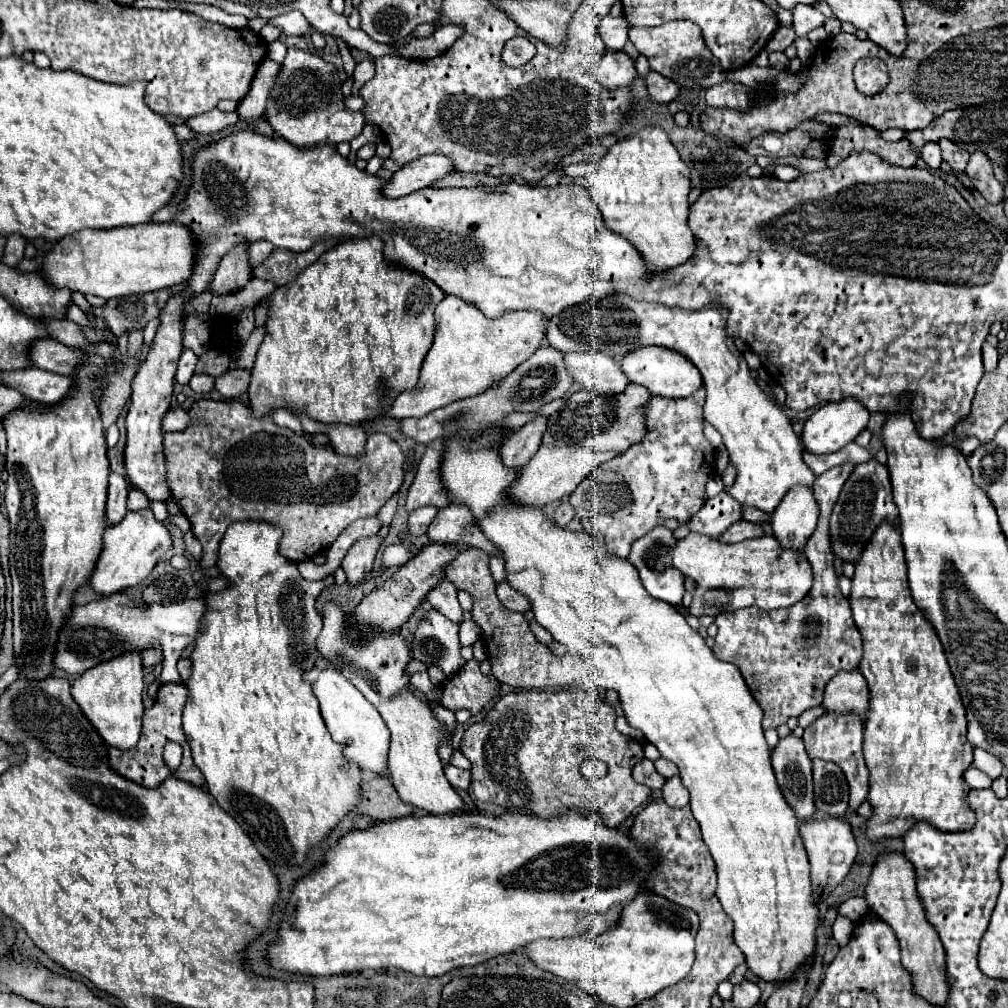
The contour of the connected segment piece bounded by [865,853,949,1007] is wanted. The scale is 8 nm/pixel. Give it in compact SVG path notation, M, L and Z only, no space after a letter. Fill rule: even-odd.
M891 853L885 855L875 867L869 877L865 889L865 901L873 909L873 913L889 923L901 943L901 961L905 971L913 977L913 993L927 999L937 1007L945 1007L949 1001L949 983L947 983L947 969L945 969L945 951L935 933L933 925L925 919L925 911L921 907L921 899L917 897L915 889L915 871L903 855Z

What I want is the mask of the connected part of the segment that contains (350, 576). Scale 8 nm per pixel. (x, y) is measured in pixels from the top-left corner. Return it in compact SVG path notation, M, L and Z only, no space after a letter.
M373 535L373 537L365 537L365 539L357 539L353 543L353 547L347 551L341 567L347 573L347 583L351 585L359 585L361 579L365 577L365 573L371 571L373 567L373 559L377 555L377 549L381 545L381 537Z

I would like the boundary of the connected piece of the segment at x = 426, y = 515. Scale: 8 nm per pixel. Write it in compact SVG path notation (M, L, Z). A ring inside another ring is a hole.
M425 505L425 507L421 507L421 509L415 509L415 511L409 515L409 531L411 531L413 535L423 535L423 533L429 529L431 521L435 519L437 511L439 511L439 509L433 509L433 505Z

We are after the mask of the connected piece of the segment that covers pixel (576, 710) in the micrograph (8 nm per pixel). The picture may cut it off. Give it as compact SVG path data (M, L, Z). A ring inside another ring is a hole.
M561 689L561 691L555 691L555 693L547 693L547 691L519 691L519 693L507 693L503 695L495 705L493 709L487 713L487 717L479 723L473 723L463 739L461 739L461 751L465 753L465 757L471 761L473 769L471 769L471 787L469 787L469 795L473 799L473 803L477 805L479 811L483 813L491 813L491 815L501 815L505 811L521 811L521 813L535 813L535 815L541 815L541 817L557 817L559 813L563 813L565 809L597 809L603 813L603 821L605 825L613 827L613 825L619 825L621 821L625 821L639 805L643 805L647 799L649 799L649 793L651 789L645 787L645 785L639 785L637 781L633 781L631 777L631 771L633 767L643 759L643 745L623 733L619 733L615 729L615 719L617 719L617 713L613 709L613 705L609 705L607 701L603 701L599 697L597 691L583 691L583 689ZM589 757L597 757L597 759L603 759L607 765L609 765L609 773L607 777L603 779L587 779L581 771L581 765L585 759Z

